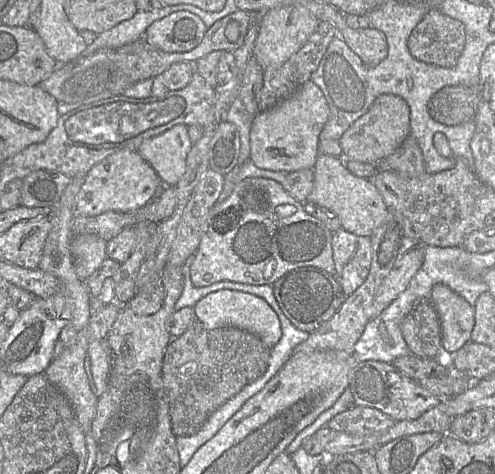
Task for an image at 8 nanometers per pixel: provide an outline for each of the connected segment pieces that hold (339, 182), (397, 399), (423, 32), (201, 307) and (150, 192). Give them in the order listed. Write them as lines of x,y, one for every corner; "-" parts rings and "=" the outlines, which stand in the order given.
319,154
313,171
314,187
307,201
333,212
345,231
357,236
370,236
387,218
389,210
374,184
352,174
341,157
=
382,361
355,362
348,373
347,389
353,395
354,406
380,410
395,421
414,420
441,400
423,388
416,380
401,374
391,363
=
431,8
412,30
407,46
417,60
443,67
456,65
466,41
465,26
=
219,290
208,294
194,306
195,319
206,329
231,326
257,335
269,348
279,341
281,325
276,312
262,298
234,290
=
120,150
96,164
85,176
77,195
75,213
81,216
97,216
107,211
130,212
159,197
161,184
164,184
152,166
136,150

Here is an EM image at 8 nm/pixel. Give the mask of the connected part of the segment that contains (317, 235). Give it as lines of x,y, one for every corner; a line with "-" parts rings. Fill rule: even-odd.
247,178
235,185
228,198
210,209
192,259
190,279
195,287
221,281
272,285
287,272
301,267
316,267
334,275
331,239
327,226
305,212
280,183
268,178
-
219,208
214,220
209,219

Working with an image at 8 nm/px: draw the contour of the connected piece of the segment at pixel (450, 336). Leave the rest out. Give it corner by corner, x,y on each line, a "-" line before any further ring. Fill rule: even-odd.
444,284
433,286
430,302
439,317
442,349
454,354
471,341
474,306

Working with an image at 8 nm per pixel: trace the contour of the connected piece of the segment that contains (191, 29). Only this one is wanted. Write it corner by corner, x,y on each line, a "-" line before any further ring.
188,11
173,12
153,22
144,34
145,42
168,53
184,53
198,46
207,30
202,20

